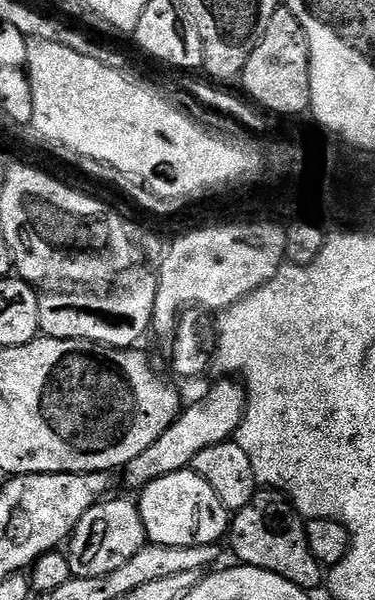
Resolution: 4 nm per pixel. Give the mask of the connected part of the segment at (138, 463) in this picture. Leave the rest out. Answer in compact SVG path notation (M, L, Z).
M221 377L217 384L202 399L186 406L173 424L147 449L147 453L139 453L135 461L124 468L125 483L134 489L145 487L159 477L167 477L167 473L179 473L192 468L195 456L203 453L203 449L211 449L211 445L228 443L236 436L239 425L245 420L247 390L244 382L233 377Z

